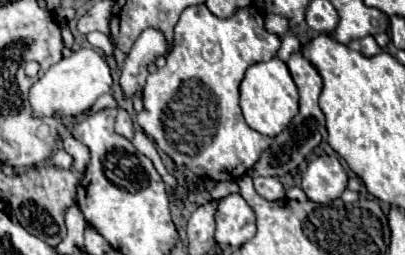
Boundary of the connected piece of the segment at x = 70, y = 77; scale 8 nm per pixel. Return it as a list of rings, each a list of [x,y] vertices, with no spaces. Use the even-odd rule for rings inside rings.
[[[78,48],[58,64],[50,66],[42,78],[30,88],[30,106],[36,118],[44,116],[76,116],[90,108],[102,94],[110,92],[112,76],[106,60],[92,48]]]

